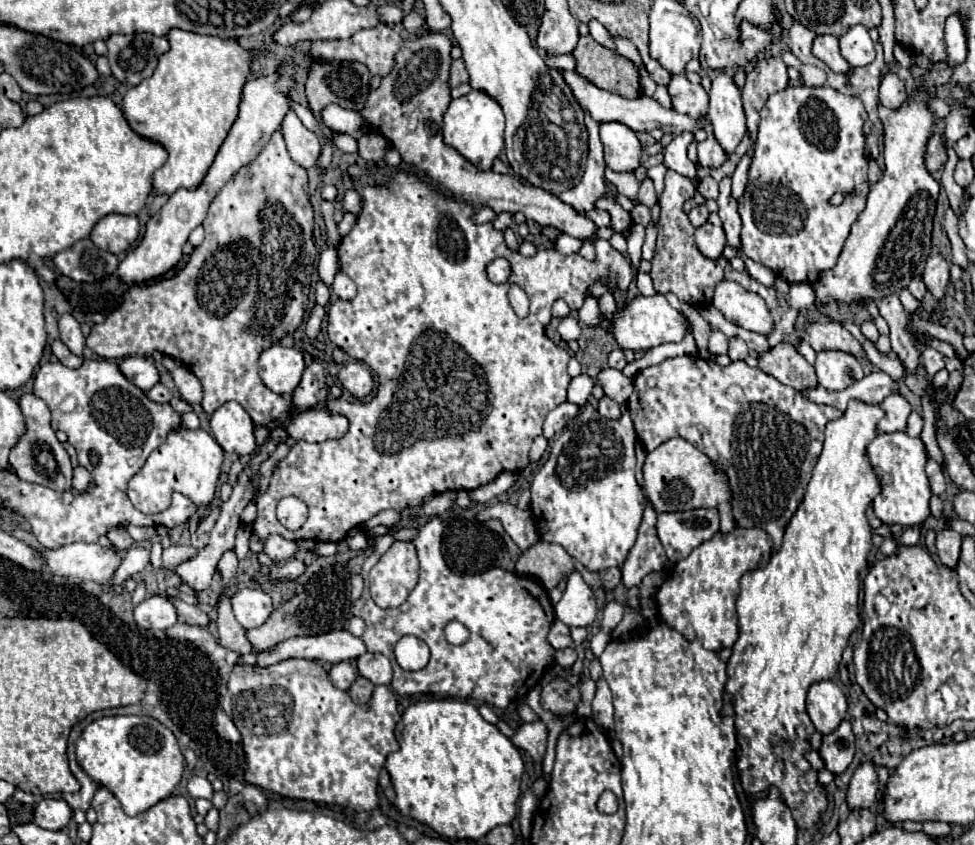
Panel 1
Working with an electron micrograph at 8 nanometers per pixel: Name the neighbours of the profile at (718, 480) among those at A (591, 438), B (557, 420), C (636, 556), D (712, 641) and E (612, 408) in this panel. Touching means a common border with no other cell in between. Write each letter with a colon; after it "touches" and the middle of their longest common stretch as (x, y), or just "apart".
A: touches (644, 493)
B: apart
C: touches (653, 505)
D: touches (727, 531)
E: apart

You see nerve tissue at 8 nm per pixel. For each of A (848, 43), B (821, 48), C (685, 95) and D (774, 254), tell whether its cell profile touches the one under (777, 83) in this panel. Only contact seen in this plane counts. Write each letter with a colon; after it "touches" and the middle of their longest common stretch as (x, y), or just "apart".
A: apart
B: apart
C: apart
D: touches (764, 106)

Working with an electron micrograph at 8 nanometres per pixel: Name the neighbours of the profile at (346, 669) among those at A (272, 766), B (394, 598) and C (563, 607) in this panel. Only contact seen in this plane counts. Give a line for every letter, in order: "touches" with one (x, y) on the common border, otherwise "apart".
A: touches (333, 684)
B: apart
C: apart

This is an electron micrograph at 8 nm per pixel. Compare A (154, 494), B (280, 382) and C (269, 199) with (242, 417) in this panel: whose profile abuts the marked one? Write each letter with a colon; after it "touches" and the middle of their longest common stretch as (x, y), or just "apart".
A: touches (217, 442)
B: apart
C: touches (239, 404)

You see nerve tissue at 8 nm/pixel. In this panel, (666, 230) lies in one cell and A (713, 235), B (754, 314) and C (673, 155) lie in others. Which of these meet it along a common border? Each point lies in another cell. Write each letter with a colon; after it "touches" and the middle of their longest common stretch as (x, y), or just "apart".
A: touches (699, 249)
B: touches (714, 290)
C: touches (679, 173)

